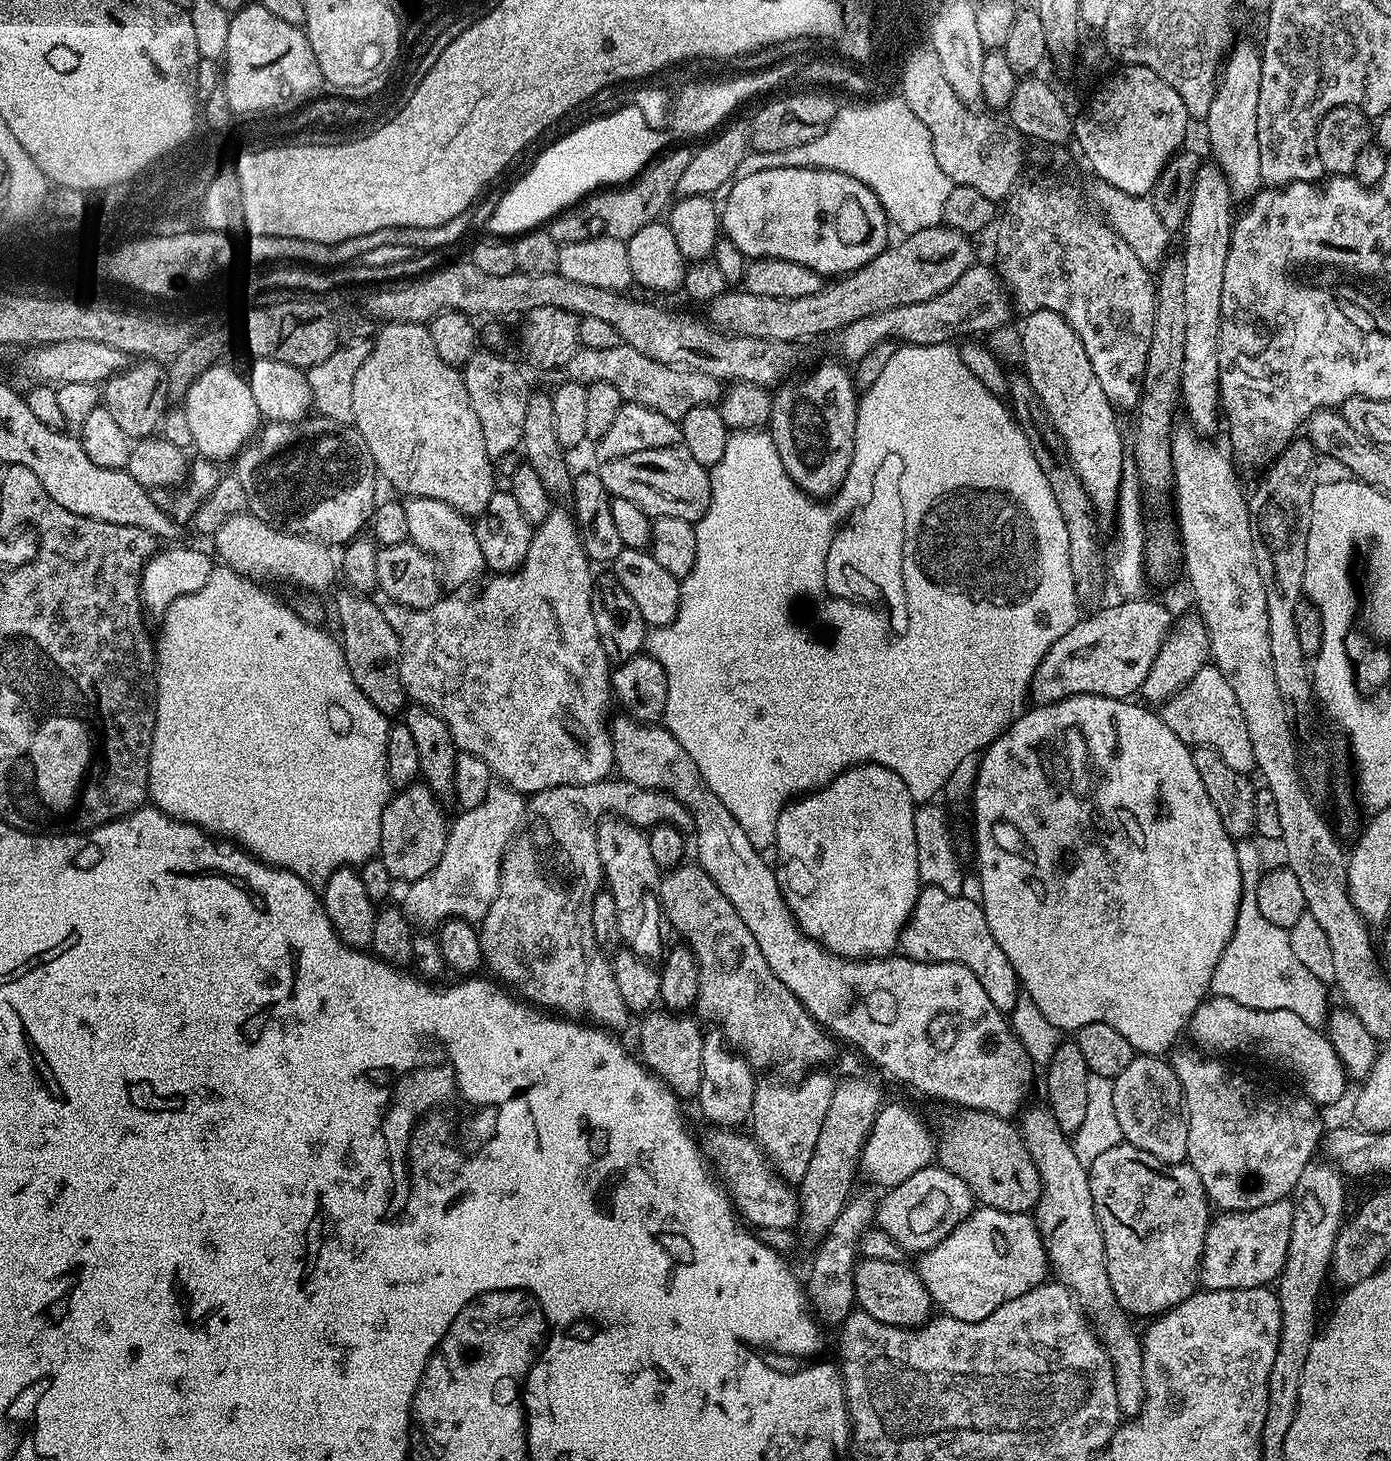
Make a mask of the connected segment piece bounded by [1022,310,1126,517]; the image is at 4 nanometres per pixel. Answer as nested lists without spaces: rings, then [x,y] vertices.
[[[1038,310],[1027,313],[1023,319],[1023,371],[1026,373],[1028,381],[1034,386],[1054,430],[1058,430],[1058,434],[1068,451],[1070,462],[1082,482],[1093,509],[1101,517],[1103,517],[1102,515],[1110,515],[1111,517],[1117,511],[1120,485],[1126,479],[1126,473],[1124,473],[1124,436],[1120,433],[1119,422],[1116,421],[1117,409],[1113,408],[1111,402],[1106,398],[1106,394],[1102,394],[1102,382],[1098,382],[1096,368],[1090,366],[1090,358],[1078,338],[1078,334],[1058,313],[1050,310]]]

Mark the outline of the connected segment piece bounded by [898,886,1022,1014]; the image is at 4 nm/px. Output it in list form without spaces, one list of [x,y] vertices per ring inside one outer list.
[[[921,887],[912,916],[906,922],[900,935],[899,951],[909,960],[914,960],[918,964],[961,964],[966,966],[972,971],[974,978],[978,978],[978,982],[982,982],[982,990],[986,990],[986,994],[990,994],[990,1002],[994,1002],[996,1009],[999,1012],[1011,1014],[1018,998],[1022,995],[1020,980],[1016,976],[1014,966],[1010,966],[1010,958],[1006,958],[1006,954],[1002,954],[1002,946],[998,946],[994,934],[990,934],[990,926],[986,922],[983,907],[975,899],[973,899],[974,901],[967,900],[966,897],[967,895],[964,894],[951,896],[940,889]]]

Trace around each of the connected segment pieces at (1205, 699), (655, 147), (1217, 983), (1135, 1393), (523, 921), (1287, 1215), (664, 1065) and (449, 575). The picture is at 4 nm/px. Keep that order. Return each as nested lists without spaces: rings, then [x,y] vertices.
[[[1215,666],[1199,668],[1185,685],[1163,705],[1162,715],[1166,726],[1178,734],[1183,744],[1189,746],[1207,746],[1218,754],[1234,770],[1245,774],[1255,769],[1254,746],[1250,744],[1250,730],[1246,730],[1246,718],[1242,718],[1242,706],[1234,698],[1230,682]]]
[[[620,108],[609,116],[600,116],[589,124],[573,130],[569,136],[561,138],[557,144],[552,144],[532,164],[532,169],[517,182],[513,188],[504,192],[504,197],[492,208],[488,216],[488,228],[493,237],[515,238],[525,232],[531,232],[547,225],[553,216],[573,207],[597,190],[607,189],[609,186],[623,186],[636,179],[643,168],[647,168],[653,160],[665,151],[668,136],[648,125],[644,112],[640,108]]]
[[[1251,839],[1236,841],[1236,853],[1240,863],[1244,893],[1238,906],[1234,932],[1230,942],[1226,942],[1226,950],[1222,950],[1222,958],[1218,958],[1218,966],[1212,975],[1211,995],[1230,998],[1234,1002],[1254,1010],[1266,1010],[1267,1012],[1270,1010],[1290,1010],[1290,1014],[1298,1014],[1298,1018],[1302,1018],[1302,1022],[1306,1022],[1310,1027],[1323,1029],[1328,1023],[1330,1011],[1329,989],[1318,978],[1314,978],[1314,974],[1310,974],[1310,970],[1306,970],[1306,966],[1302,966],[1302,962],[1298,962],[1294,950],[1290,950],[1288,929],[1274,926],[1274,922],[1269,922],[1263,916],[1262,910],[1258,910],[1256,887],[1262,875],[1262,867],[1260,868],[1260,848],[1252,843]]]
[[[1027,1112],[1019,1117],[1018,1127],[1040,1175],[1040,1200],[1034,1209],[1034,1219],[1044,1239],[1051,1271],[1054,1276],[1056,1272],[1055,1279],[1065,1284],[1076,1297],[1108,1352],[1114,1370],[1116,1405],[1125,1417],[1137,1416],[1144,1405],[1142,1340],[1132,1329],[1129,1313],[1116,1303],[1106,1274],[1104,1239],[1090,1194],[1088,1169],[1078,1158],[1073,1141],[1060,1129],[1058,1122],[1054,1122],[1052,1112]]]
[[[609,778],[593,784],[558,786],[535,793],[530,800],[530,819],[523,829],[524,837],[521,840],[519,837],[504,856],[504,864],[500,867],[500,893],[479,921],[478,931],[483,963],[493,972],[493,977],[501,976],[496,977],[501,981],[520,980],[523,995],[541,1009],[597,1028],[617,1030],[627,1026],[630,1013],[626,1002],[622,1002],[622,994],[618,994],[618,982],[614,982],[609,957],[600,951],[598,942],[594,942],[592,925],[594,898],[601,891],[604,880],[596,827],[608,817],[625,820],[641,830],[651,830],[660,824],[681,830],[692,828],[692,815],[686,805],[664,792],[634,786],[629,780]]]
[[[1285,1198],[1245,1212],[1224,1212],[1208,1225],[1198,1280],[1209,1292],[1268,1286],[1284,1270],[1292,1229],[1292,1201]]]
[[[652,1010],[643,1017],[644,1020],[640,1024],[640,1052],[643,1063],[663,1083],[667,1084],[672,1092],[678,1098],[685,1098],[684,1096],[692,1096],[692,1098],[699,1097],[700,1083],[702,1082],[702,1042],[704,1041],[704,1032],[701,1025],[695,1019],[691,1020],[691,1015],[688,1014],[673,1014],[667,1010]]]
[[[413,496],[405,499],[403,506],[406,510],[406,522],[410,525],[408,540],[423,548],[425,552],[434,554],[443,583],[447,587],[449,584],[452,588],[460,588],[486,572],[474,524],[469,517],[454,510],[454,506],[446,506],[446,502],[438,502],[434,498]]]

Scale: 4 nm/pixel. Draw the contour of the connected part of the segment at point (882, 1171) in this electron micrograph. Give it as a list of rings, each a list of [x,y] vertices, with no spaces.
[[[885,1103],[876,1115],[876,1122],[860,1152],[858,1168],[870,1183],[881,1184],[881,1189],[887,1190],[906,1182],[910,1174],[918,1174],[918,1170],[929,1167],[933,1160],[934,1138],[931,1129],[927,1129],[912,1111],[902,1105]]]

